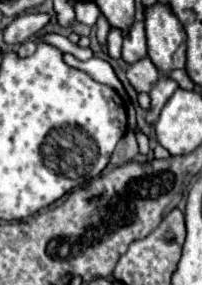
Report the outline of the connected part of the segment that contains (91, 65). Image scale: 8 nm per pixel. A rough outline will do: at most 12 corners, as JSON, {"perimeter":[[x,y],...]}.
{"perimeter":[[64,53],[70,67],[86,71],[94,81],[126,95],[114,69],[104,59],[78,61]]}

